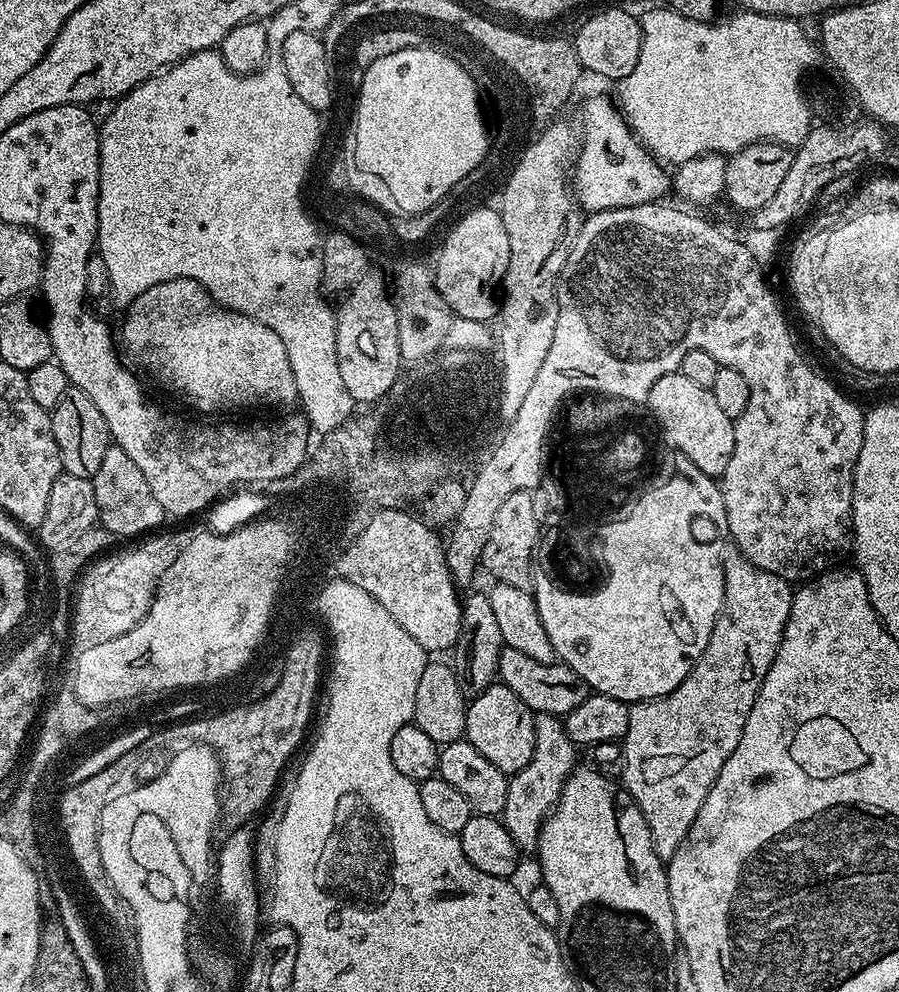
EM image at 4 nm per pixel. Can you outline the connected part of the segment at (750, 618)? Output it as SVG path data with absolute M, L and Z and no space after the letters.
M739 554L729 555L724 561L724 605L714 622L706 650L702 650L690 674L686 674L686 678L682 678L670 694L653 700L639 700L630 707L630 726L622 741L622 787L642 810L660 860L671 860L674 850L682 846L694 818L698 818L698 810L702 810L702 802L706 802L706 794L710 794L726 758L734 754L738 738L742 738L754 698L758 698L758 690L778 654L778 646L790 618L793 591L793 585L778 574L770 574L754 566Z

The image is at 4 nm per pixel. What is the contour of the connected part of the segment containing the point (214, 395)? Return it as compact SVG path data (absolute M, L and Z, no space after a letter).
M190 278L158 282L158 286L138 294L123 316L124 329L118 332L123 351L128 351L162 387L177 392L190 407L200 412L236 412L239 408L276 408L279 404L297 403L294 370L290 370L282 338L270 326L225 308L198 282Z

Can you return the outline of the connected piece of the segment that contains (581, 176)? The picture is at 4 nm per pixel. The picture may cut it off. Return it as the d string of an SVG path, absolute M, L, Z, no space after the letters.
M604 96L590 97L578 119L582 139L580 153L570 172L570 183L576 203L588 214L611 208L655 204L663 201L667 197L664 195L670 192L670 176L664 173L665 165L636 139L623 112L609 100Z

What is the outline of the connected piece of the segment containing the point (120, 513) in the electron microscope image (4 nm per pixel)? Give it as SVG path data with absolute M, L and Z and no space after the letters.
M115 446L108 448L106 455L102 457L102 466L98 466L98 474L92 477L91 482L94 494L98 498L99 523L106 530L113 532L117 538L143 537L159 529L159 524L166 520L166 513L162 506L158 506L158 498L154 498L142 470L138 470L137 464L127 456L126 450Z

